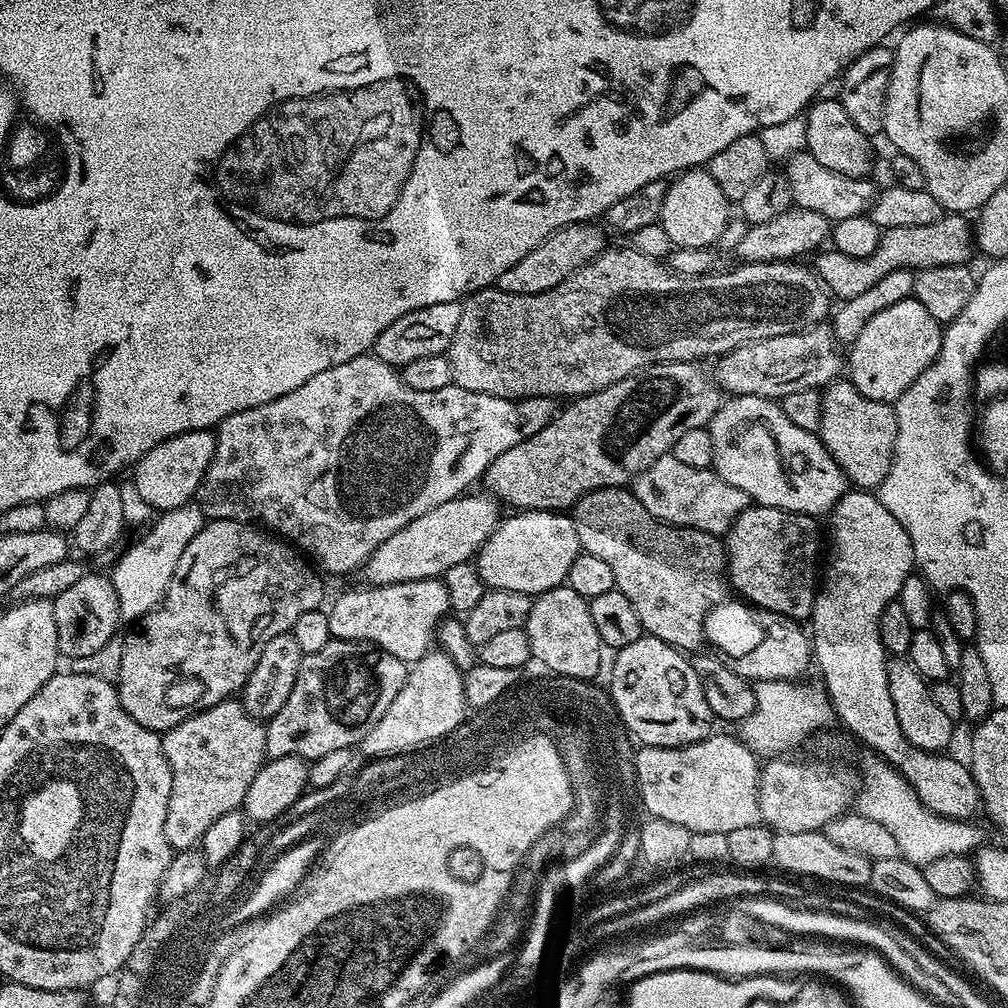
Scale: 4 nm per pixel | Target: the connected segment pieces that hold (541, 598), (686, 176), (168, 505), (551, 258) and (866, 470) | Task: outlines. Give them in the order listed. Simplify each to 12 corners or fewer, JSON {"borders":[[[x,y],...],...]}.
{"borders":[[[541,592],[524,631],[533,661],[595,681],[604,660],[588,601]],[[707,170],[679,173],[658,221],[676,248],[711,249],[730,202]],[[207,428],[166,438],[134,466],[157,513],[195,497],[214,458]],[[559,228],[498,277],[510,294],[558,286],[605,251],[605,229]],[[848,378],[822,395],[821,442],[857,489],[879,489],[895,407]]]}

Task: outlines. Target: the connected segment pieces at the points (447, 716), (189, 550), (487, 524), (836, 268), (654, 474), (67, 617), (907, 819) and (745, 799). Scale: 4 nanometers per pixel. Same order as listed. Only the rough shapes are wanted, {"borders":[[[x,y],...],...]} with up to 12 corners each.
{"borders":[[[432,650],[360,740],[368,758],[412,754],[465,719],[464,673]],[[208,520],[123,637],[114,691],[165,733],[235,697],[324,600],[291,543]],[[461,494],[390,534],[362,566],[374,585],[469,563],[502,519]],[[964,214],[881,231],[866,258],[821,251],[814,271],[837,301],[899,268],[967,265]],[[671,454],[630,491],[662,523],[727,537],[750,506],[712,468]],[[85,574],[52,601],[61,657],[87,661],[117,635],[118,594]],[[885,760],[864,764],[861,816],[923,866],[981,847],[975,823],[934,814]],[[735,735],[641,747],[649,817],[697,832],[761,823],[761,761]]]}

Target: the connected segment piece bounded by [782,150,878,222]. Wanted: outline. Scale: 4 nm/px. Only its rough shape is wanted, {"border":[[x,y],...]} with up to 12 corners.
{"border":[[806,150],[782,171],[795,207],[830,222],[865,215],[871,179],[822,166]]}

